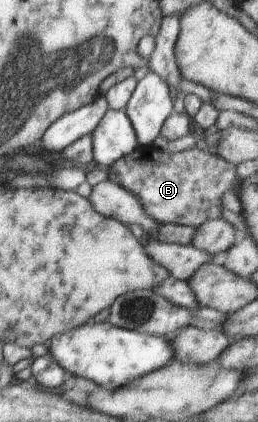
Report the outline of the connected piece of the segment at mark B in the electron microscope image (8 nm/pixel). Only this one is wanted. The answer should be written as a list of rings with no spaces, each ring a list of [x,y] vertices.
[[[140,145],[130,156],[116,161],[107,170],[108,178],[136,194],[146,212],[160,225],[183,224],[198,227],[209,220],[222,218],[223,196],[231,190],[238,191],[242,181],[238,176],[236,165],[230,164],[218,153],[201,151],[197,147],[180,153],[163,153],[154,146]]]

